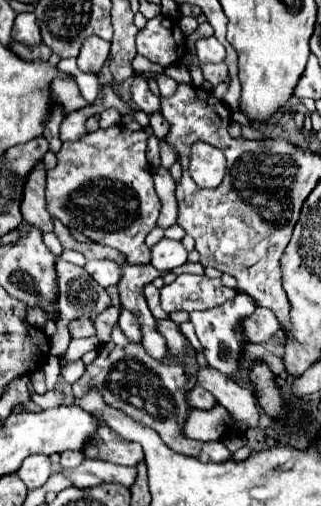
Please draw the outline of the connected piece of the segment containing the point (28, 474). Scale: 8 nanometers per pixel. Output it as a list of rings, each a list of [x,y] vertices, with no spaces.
[[[42,454],[26,458],[18,470],[18,476],[26,484],[28,490],[44,486],[50,476],[50,458],[42,456]]]

